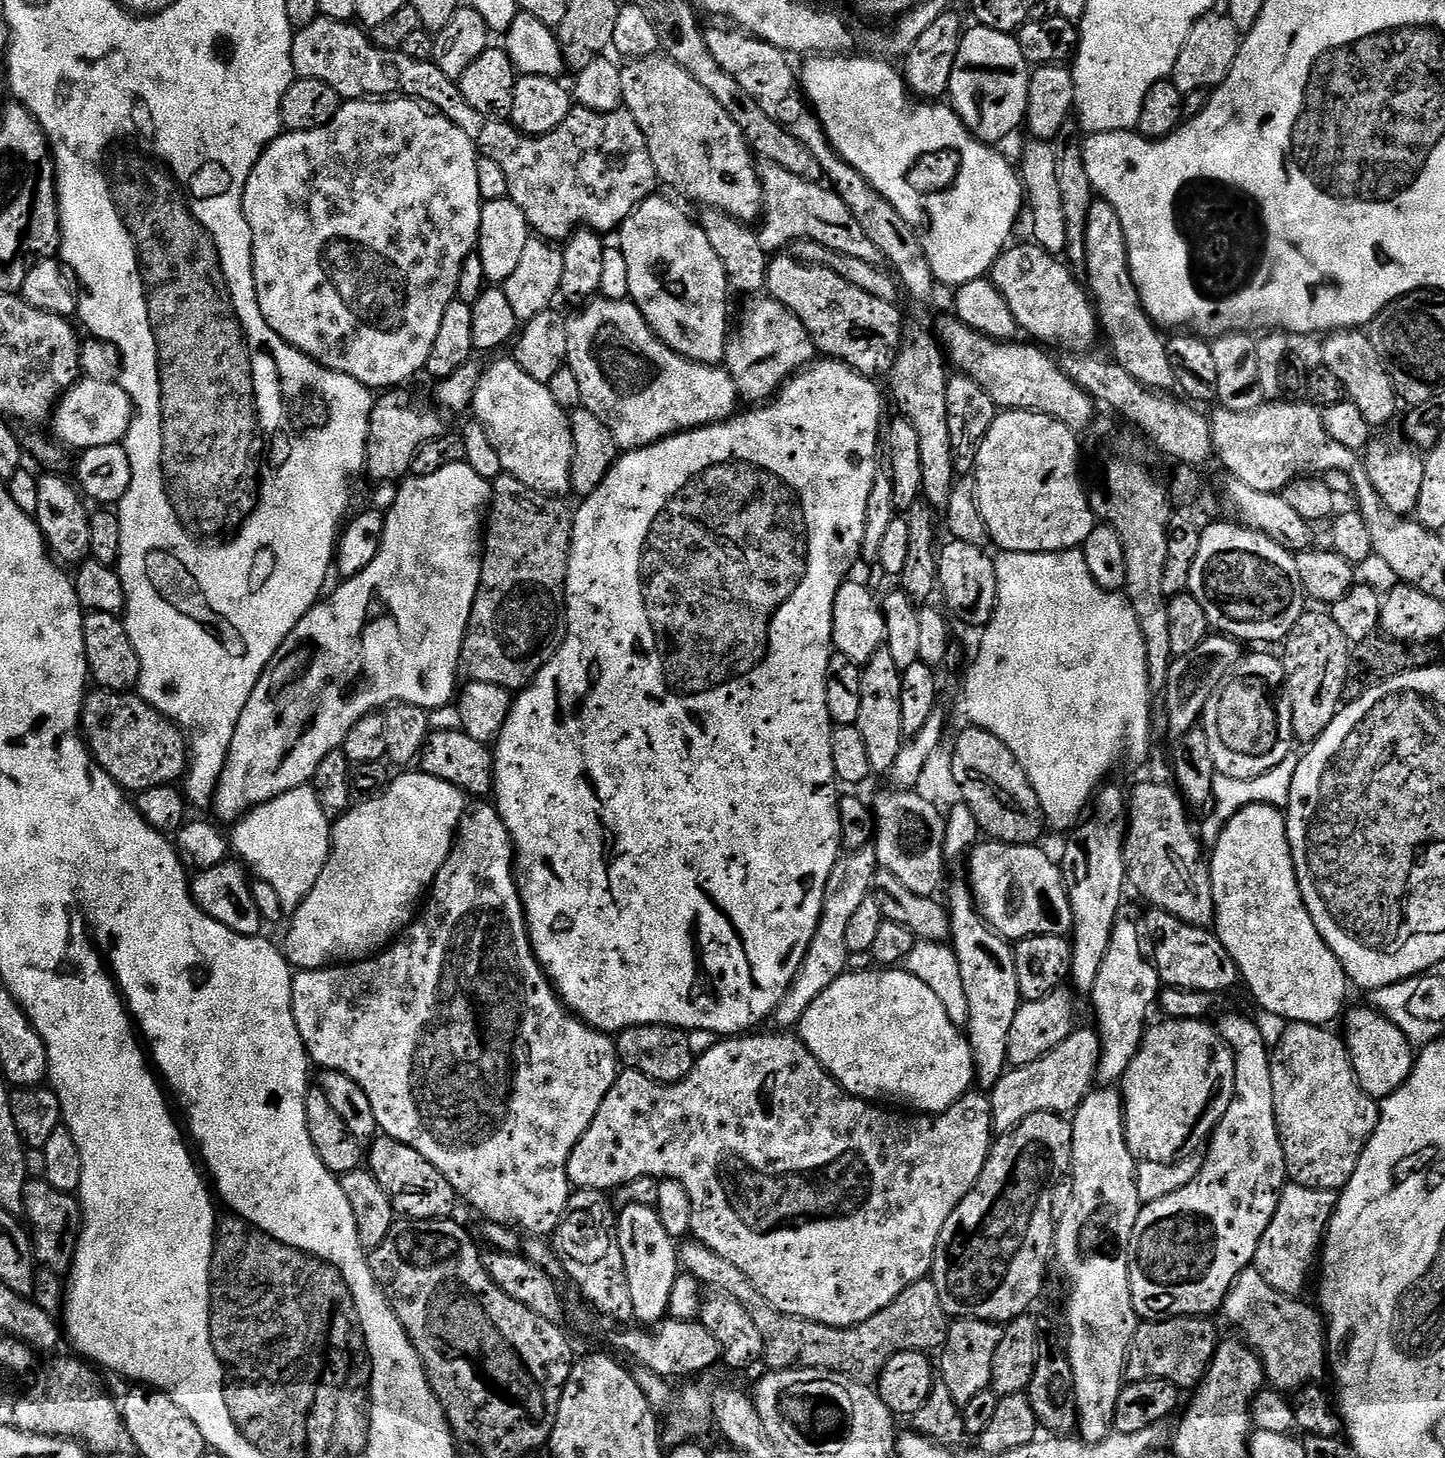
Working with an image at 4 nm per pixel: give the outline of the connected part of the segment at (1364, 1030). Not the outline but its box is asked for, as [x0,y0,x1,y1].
[1342,1008,1414,1102]

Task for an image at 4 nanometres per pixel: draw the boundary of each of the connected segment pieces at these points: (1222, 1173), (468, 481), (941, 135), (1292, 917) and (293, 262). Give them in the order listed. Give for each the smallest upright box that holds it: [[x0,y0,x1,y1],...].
[[1128,1012,1288,1322],[214,463,491,822],[802,54,1067,286],[1210,804,1350,1026],[244,98,484,390]]

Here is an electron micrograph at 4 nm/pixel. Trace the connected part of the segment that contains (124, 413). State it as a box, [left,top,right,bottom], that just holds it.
[50,378,134,450]

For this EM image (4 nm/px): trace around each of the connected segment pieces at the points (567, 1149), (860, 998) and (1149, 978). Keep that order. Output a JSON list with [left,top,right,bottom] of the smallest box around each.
[[292,802,618,1237],[798,970,974,1114],[1090,902,1162,1086]]

